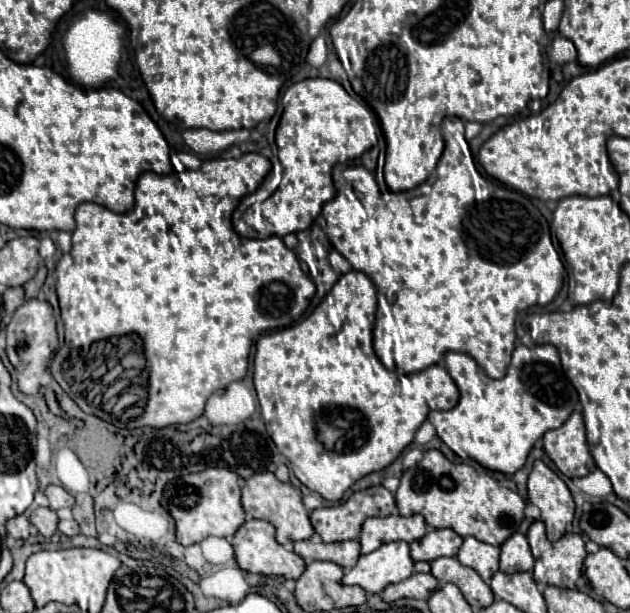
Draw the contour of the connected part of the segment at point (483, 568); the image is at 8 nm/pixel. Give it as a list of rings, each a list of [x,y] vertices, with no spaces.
[[[466,537],[456,557],[462,565],[472,567],[484,581],[488,581],[498,571],[500,547],[478,541],[476,537]]]

